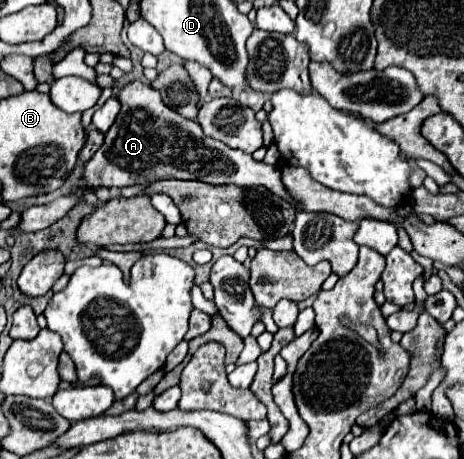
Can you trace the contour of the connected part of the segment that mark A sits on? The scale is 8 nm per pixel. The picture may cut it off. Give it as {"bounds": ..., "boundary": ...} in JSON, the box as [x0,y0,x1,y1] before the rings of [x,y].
{"bounds":[19,81,295,231],"boundary":[[[131,81],[127,83],[125,87],[119,89],[119,93],[115,95],[117,101],[121,103],[121,113],[117,115],[113,127],[107,131],[105,135],[105,143],[101,145],[101,149],[91,157],[91,161],[85,163],[83,167],[83,173],[81,173],[81,181],[79,181],[79,191],[73,191],[61,199],[55,199],[47,205],[41,205],[41,207],[29,207],[27,211],[23,211],[21,215],[21,223],[19,223],[19,231],[41,231],[41,229],[47,229],[49,225],[53,225],[57,219],[61,219],[63,215],[69,213],[69,209],[73,209],[83,191],[89,189],[89,191],[97,191],[99,187],[127,187],[127,185],[143,185],[143,181],[159,181],[159,179],[201,179],[203,183],[213,183],[213,185],[237,185],[237,187],[265,187],[269,191],[273,191],[273,195],[285,199],[287,203],[295,203],[295,199],[285,191],[283,183],[281,183],[281,169],[275,167],[275,165],[267,165],[267,163],[259,163],[255,161],[251,155],[243,153],[243,151],[237,151],[237,149],[231,149],[227,147],[225,143],[213,139],[213,137],[207,137],[203,133],[203,129],[199,127],[197,121],[191,121],[191,119],[185,119],[181,117],[177,111],[169,109],[163,101],[161,101],[161,95],[151,87],[151,85],[145,85],[141,81]]]}

